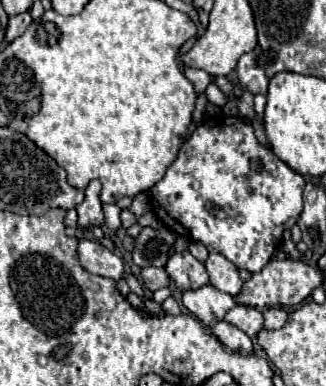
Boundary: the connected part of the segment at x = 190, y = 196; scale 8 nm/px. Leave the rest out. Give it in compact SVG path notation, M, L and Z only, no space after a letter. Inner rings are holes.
M206 120L184 142L178 158L166 170L164 178L152 186L150 200L154 214L166 226L178 222L190 232L190 238L194 242L202 242L208 252L222 254L236 268L258 272L266 266L266 262L270 262L272 254L278 250L282 232L298 222L302 212L304 184L306 180L302 174L290 170L276 154L266 150L256 140L250 122L232 124L232 120ZM252 160L262 162L262 172L252 170Z

